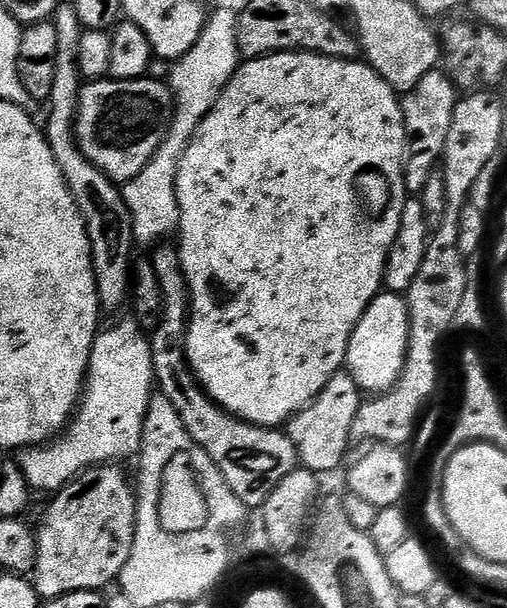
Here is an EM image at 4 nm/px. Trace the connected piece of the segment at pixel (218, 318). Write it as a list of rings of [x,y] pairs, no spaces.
[[[307,52],[268,54],[265,58],[253,58],[237,66],[236,75],[226,84],[226,88],[221,92],[220,98],[214,104],[212,111],[204,117],[202,124],[198,124],[198,128],[182,156],[178,176],[176,177],[176,195],[180,205],[180,228],[178,231],[180,242],[178,241],[178,249],[180,263],[186,272],[190,299],[188,335],[184,338],[184,351],[188,353],[188,365],[191,366],[192,373],[196,375],[196,380],[200,383],[204,393],[216,405],[222,407],[223,410],[227,410],[229,414],[233,414],[235,418],[250,422],[253,426],[283,427],[289,418],[293,418],[295,414],[302,412],[319,396],[322,388],[326,388],[326,384],[331,380],[332,375],[341,373],[348,357],[350,336],[354,332],[358,320],[362,320],[366,308],[376,299],[376,295],[381,293],[384,286],[384,273],[388,267],[388,254],[392,251],[392,245],[398,236],[398,228],[402,224],[404,205],[410,201],[410,195],[404,183],[407,140],[408,133],[404,127],[404,117],[400,111],[400,98],[397,91],[392,90],[390,84],[386,84],[386,80],[382,80],[382,76],[378,76],[378,72],[374,72],[367,62],[346,58],[327,58],[325,54],[309,54]]]

